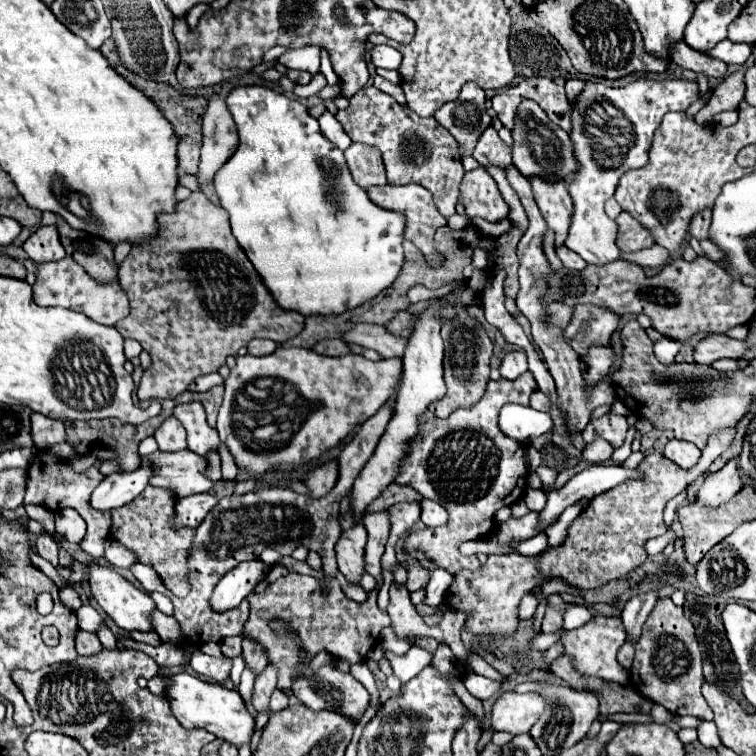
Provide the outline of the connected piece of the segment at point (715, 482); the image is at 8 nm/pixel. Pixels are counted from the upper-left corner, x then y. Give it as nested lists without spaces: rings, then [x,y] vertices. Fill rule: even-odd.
[[[731,459],[717,473],[709,473],[705,477],[705,483],[699,489],[697,501],[707,503],[707,507],[717,507],[727,503],[735,493],[739,493],[741,487],[743,487],[741,471],[737,467],[737,461]]]

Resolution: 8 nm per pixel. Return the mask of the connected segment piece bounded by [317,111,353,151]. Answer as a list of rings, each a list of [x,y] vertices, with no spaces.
[[[325,111],[317,121],[319,121],[321,131],[323,131],[341,151],[345,151],[345,149],[353,143],[353,141],[347,137],[347,133],[343,131],[343,127],[339,127],[339,121],[333,117],[331,111]]]

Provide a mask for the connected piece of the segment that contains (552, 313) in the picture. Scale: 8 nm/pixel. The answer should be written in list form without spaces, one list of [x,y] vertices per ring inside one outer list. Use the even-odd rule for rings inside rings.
[[[557,301],[557,303],[549,303],[547,313],[549,313],[549,319],[553,325],[567,327],[567,323],[571,321],[571,315],[573,315],[573,307],[567,307],[565,303]]]

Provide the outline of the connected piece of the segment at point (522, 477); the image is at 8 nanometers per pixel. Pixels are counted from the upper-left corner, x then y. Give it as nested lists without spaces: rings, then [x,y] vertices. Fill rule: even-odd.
[[[527,371],[515,381],[499,379],[489,381],[487,391],[479,403],[471,409],[459,409],[449,419],[431,419],[421,423],[421,433],[411,443],[411,453],[403,461],[397,477],[399,485],[409,485],[425,499],[439,501],[449,511],[449,523],[439,529],[421,529],[409,533],[403,543],[405,567],[409,571],[407,589],[419,591],[427,587],[435,569],[445,569],[451,575],[461,569],[477,571],[481,563],[477,555],[461,555],[459,545],[469,539],[481,539],[485,527],[495,527],[495,511],[503,505],[517,503],[527,489],[529,469],[525,465],[525,447],[507,439],[497,425],[499,409],[507,403],[529,405],[529,397],[535,391],[535,379]]]

